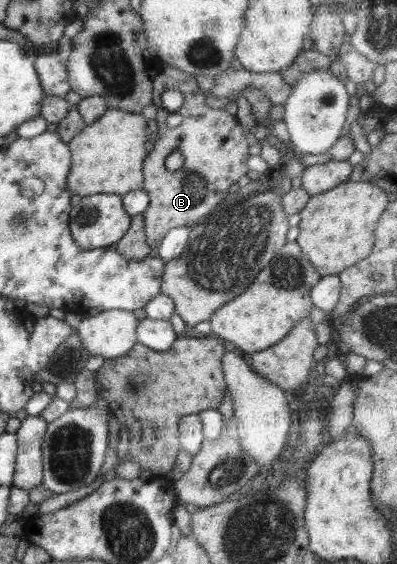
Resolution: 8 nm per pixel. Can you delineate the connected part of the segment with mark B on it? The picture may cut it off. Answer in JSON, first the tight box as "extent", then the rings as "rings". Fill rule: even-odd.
{"extent":[140,66,250,248],"rings":[[[172,66],[164,69],[154,78],[152,104],[156,106],[156,125],[158,130],[154,147],[143,161],[143,183],[140,189],[146,191],[149,206],[141,213],[145,219],[144,232],[151,248],[160,246],[166,233],[174,227],[190,226],[216,209],[231,185],[248,173],[246,160],[250,156],[250,143],[242,127],[236,122],[235,115],[224,108],[213,109],[206,104],[206,94],[198,87],[194,76]],[[164,91],[181,91],[184,103],[172,115],[180,115],[180,125],[168,128],[171,112],[162,107],[160,97]],[[173,151],[180,151],[184,165],[176,171],[168,171],[164,166],[166,157]]]}

